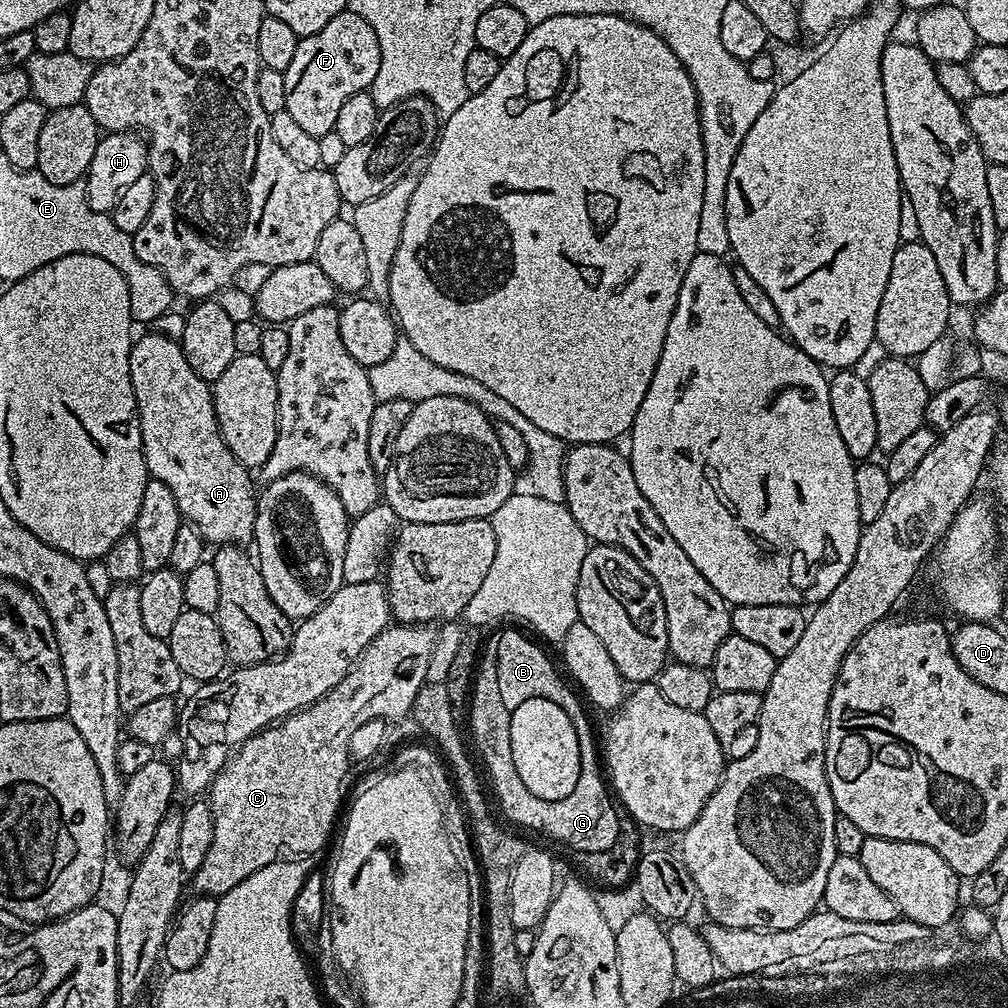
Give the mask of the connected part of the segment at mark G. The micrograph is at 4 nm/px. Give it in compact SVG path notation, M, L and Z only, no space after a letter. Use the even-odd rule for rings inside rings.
M485 647L479 657L470 689L471 704L472 740L476 743L477 752L475 755L478 760L480 755L479 763L482 768L484 763L484 768L488 771L488 780L492 783L491 795L494 800L496 795L505 818L509 820L507 823L517 824L517 826L512 825L517 829L529 828L532 832L541 832L542 835L573 848L576 854L599 854L602 850L610 850L610 846L614 846L616 839L621 836L622 828L620 828L620 816L616 813L617 805L614 803L613 793L602 771L601 753L599 751L596 753L597 733L591 732L588 744L580 748L580 773L573 793L561 800L546 800L536 794L530 794L530 790L522 786L522 778L518 775L518 769L514 767L514 750L510 746L512 709L502 702L502 694L498 691L495 647Z

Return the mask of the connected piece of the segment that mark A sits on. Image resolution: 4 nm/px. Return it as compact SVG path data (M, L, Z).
M155 330L148 331L145 336L137 335L133 339L130 354L130 382L134 386L148 475L158 482L166 482L166 486L172 488L181 517L195 527L209 545L251 545L254 540L258 492L252 489L249 469L238 462L222 438L209 381L194 374L190 362L186 362L186 354L179 340L166 338Z

